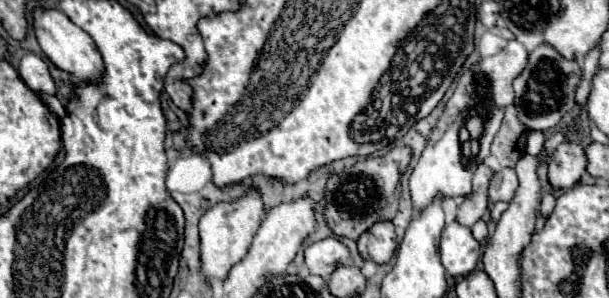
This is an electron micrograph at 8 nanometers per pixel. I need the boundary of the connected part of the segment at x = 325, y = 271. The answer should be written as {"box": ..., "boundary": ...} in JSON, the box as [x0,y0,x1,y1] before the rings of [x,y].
{"box":[305,238,351,278],"boundary":[[[325,238],[305,248],[305,264],[311,274],[329,278],[339,264],[351,264],[349,250],[337,238]]]}

